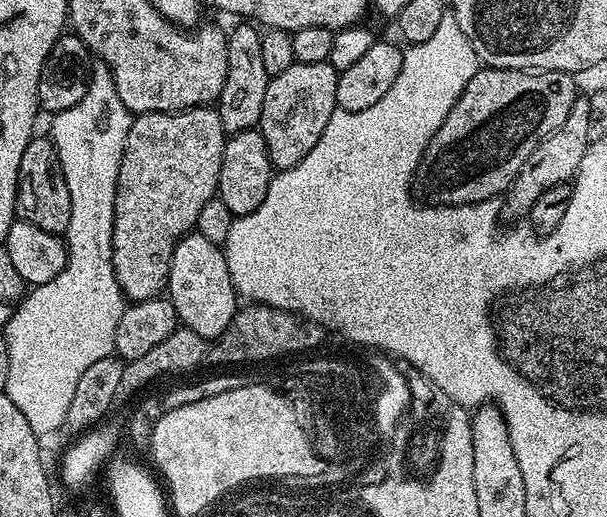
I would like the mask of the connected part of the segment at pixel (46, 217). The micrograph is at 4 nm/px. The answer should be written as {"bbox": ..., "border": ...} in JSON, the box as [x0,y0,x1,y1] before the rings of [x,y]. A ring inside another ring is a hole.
{"bbox":[16,135,70,234],"border":[[[33,135],[26,154],[22,154],[16,183],[16,215],[47,232],[64,234],[70,226],[70,189],[60,169],[56,148],[47,135]]]}

